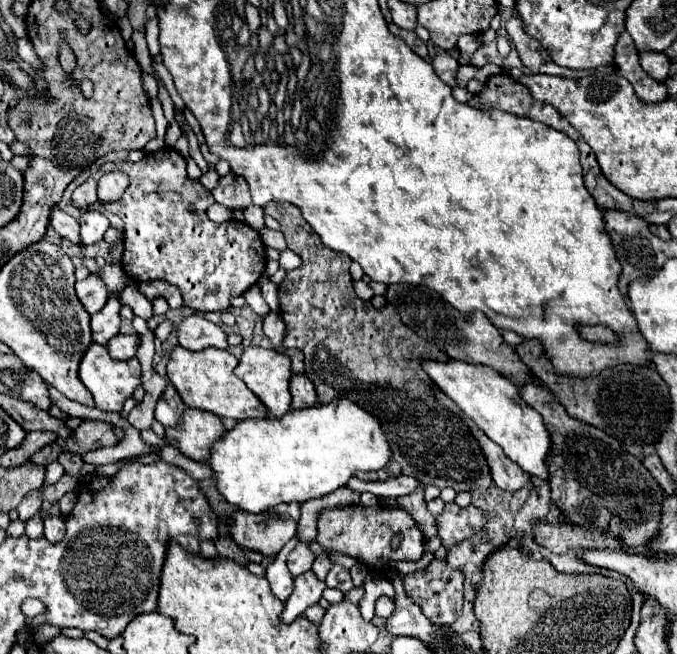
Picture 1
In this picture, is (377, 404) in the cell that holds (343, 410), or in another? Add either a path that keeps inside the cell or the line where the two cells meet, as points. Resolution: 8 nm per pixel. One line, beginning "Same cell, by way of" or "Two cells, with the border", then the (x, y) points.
Two cells, with the border (319, 404), (327, 405), (334, 399), (339, 398), (348, 398), (350, 401), (357, 403), (380, 422), (388, 443)

